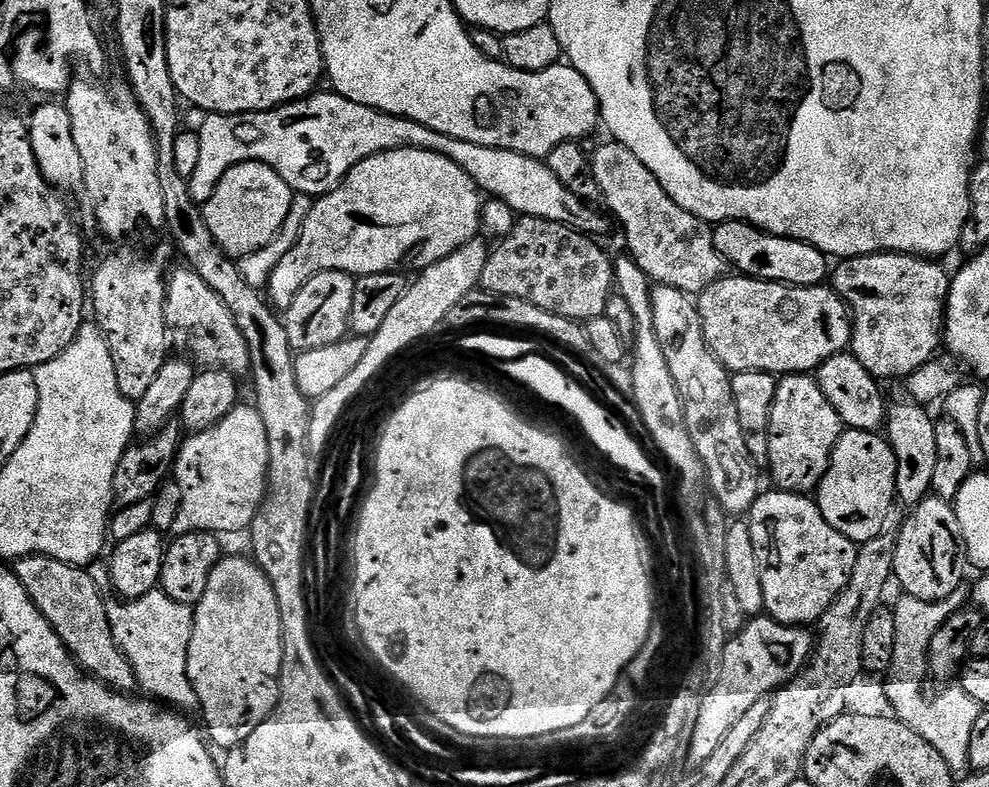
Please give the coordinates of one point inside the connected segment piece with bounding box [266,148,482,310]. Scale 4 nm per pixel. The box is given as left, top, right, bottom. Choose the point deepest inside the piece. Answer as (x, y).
(409, 208)

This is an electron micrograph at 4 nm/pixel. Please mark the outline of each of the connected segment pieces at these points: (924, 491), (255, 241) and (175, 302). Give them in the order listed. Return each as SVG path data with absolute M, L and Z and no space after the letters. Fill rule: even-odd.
M911 402L889 403L886 408L886 439L896 459L896 500L911 510L928 499L934 482L934 465L938 459L937 421L927 407Z
M242 162L226 174L218 182L214 194L202 206L206 226L210 226L217 247L225 256L241 258L260 252L280 231L292 212L294 193L270 166L258 162Z
M181 266L166 280L164 317L168 323L170 344L183 354L197 369L227 372L233 378L247 377L250 372L250 354L238 322L226 310L222 298L202 282L202 278L187 266Z

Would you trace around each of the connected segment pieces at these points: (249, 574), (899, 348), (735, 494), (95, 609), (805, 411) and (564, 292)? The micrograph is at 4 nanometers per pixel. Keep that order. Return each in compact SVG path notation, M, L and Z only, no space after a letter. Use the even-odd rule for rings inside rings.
M225 555L214 566L214 570L210 570L206 594L202 594L194 606L193 633L190 634L188 650L188 674L197 694L198 712L204 715L203 727L207 739L217 749L220 747L223 750L243 746L246 738L250 738L250 734L262 726L264 719L280 701L282 622L278 614L278 598L274 598L274 586L260 565L255 559L245 556Z
M872 252L868 256L849 256L841 259L840 264L831 269L830 287L832 291L838 293L843 298L844 303L848 306L848 311L852 317L852 343L850 351L852 355L858 358L858 362L862 362L862 366L866 366L866 370L872 376L883 378L883 376L900 376L907 378L911 372L918 370L927 362L937 355L936 347L939 349L942 344L942 333L944 330L944 313L948 303L948 286L950 283L950 272L943 268L943 263L937 262L932 258L922 256L910 256L907 252Z
M657 284L651 289L654 312L654 330L658 343L669 363L670 374L677 386L677 394L684 407L686 428L693 439L697 453L704 464L706 484L712 487L711 499L716 501L729 517L743 517L754 506L762 485L756 475L758 469L746 450L746 438L738 423L734 407L732 377L722 362L704 341L697 301L674 286Z
M49 556L24 557L15 563L14 571L26 594L30 594L46 622L50 622L60 641L68 647L68 655L89 676L125 694L131 693L137 687L136 674L131 662L119 649L114 634L111 633L105 597L90 578L88 571L75 564L58 562Z
M785 375L777 383L774 406L770 410L770 454L766 472L772 475L771 487L781 492L815 493L844 431L846 429L838 418L838 410L826 402L826 394L822 394L815 375Z
M520 216L499 243L497 248L493 247L489 251L488 261L482 270L480 288L483 291L493 292L496 296L522 298L522 302L542 306L542 310L550 310L550 314L558 314L577 322L587 322L604 315L607 300L614 296L614 260L596 245L597 241L593 237L546 218Z

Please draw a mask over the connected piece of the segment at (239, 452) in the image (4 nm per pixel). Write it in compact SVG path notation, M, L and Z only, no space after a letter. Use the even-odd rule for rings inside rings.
M238 406L222 422L191 433L176 453L174 483L180 487L180 509L172 532L225 534L251 529L268 486L269 454L266 426L254 406Z

